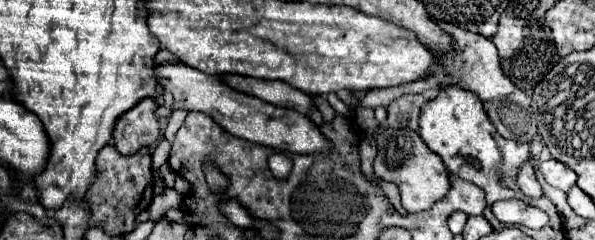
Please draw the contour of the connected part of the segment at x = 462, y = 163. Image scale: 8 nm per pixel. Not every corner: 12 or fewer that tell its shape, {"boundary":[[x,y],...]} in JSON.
{"boundary":[[442,88],[420,136],[488,206],[514,184],[530,146],[502,138],[472,92]]}

